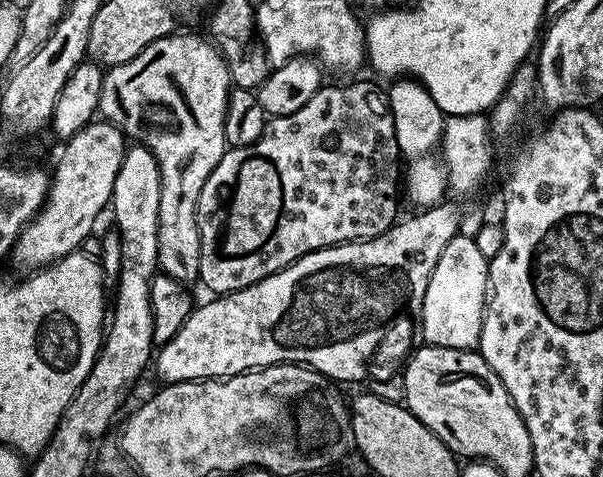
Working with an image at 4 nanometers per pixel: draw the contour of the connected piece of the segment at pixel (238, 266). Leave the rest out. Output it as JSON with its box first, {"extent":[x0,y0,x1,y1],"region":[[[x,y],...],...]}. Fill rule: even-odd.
{"extent":[198,80,400,294],"region":[[[358,80],[355,84],[346,84],[343,88],[329,88],[323,86],[318,89],[316,94],[312,94],[312,98],[308,98],[305,106],[300,106],[300,110],[296,110],[296,114],[288,114],[287,116],[276,116],[266,121],[266,128],[260,134],[260,138],[256,138],[256,142],[252,142],[248,146],[240,146],[239,148],[227,147],[226,159],[224,161],[224,172],[226,168],[226,189],[223,192],[217,192],[214,186],[208,186],[204,190],[200,190],[200,198],[198,199],[198,229],[200,230],[200,270],[198,271],[198,280],[206,283],[211,288],[211,293],[225,294],[235,292],[236,290],[244,290],[248,286],[252,286],[256,282],[260,282],[264,278],[268,278],[272,274],[276,274],[280,270],[284,270],[290,264],[295,264],[297,260],[304,254],[315,252],[321,248],[331,248],[337,244],[351,244],[354,240],[371,240],[380,234],[384,234],[399,219],[398,213],[398,196],[400,200],[400,164],[398,168],[398,160],[400,161],[400,153],[398,151],[398,143],[396,142],[396,126],[394,119],[390,113],[389,99],[374,84],[369,84],[366,80]]]}

